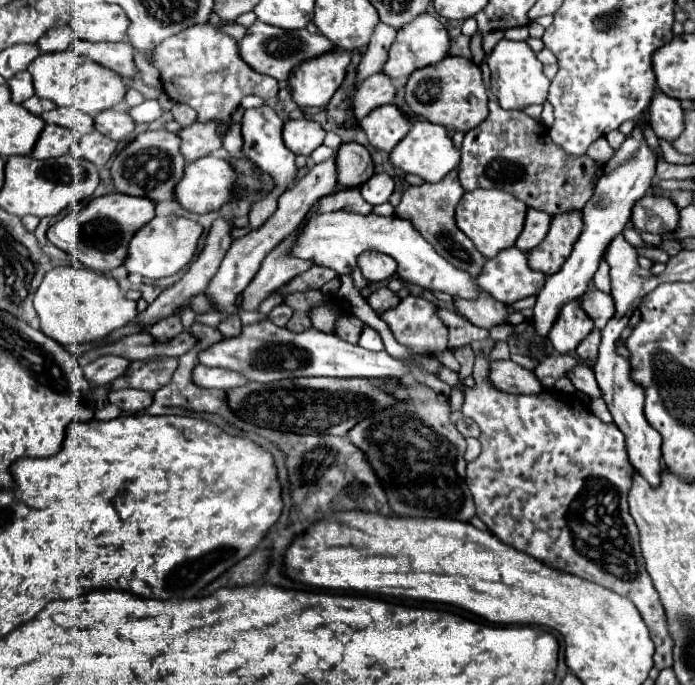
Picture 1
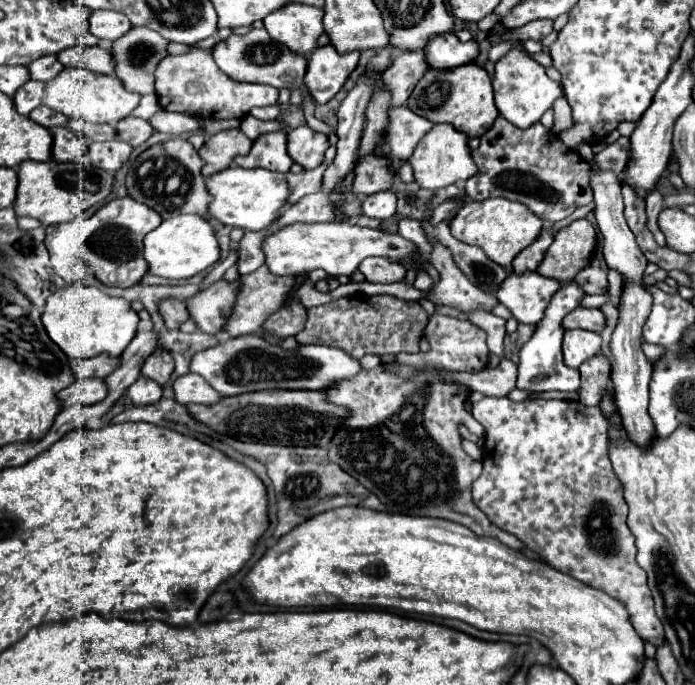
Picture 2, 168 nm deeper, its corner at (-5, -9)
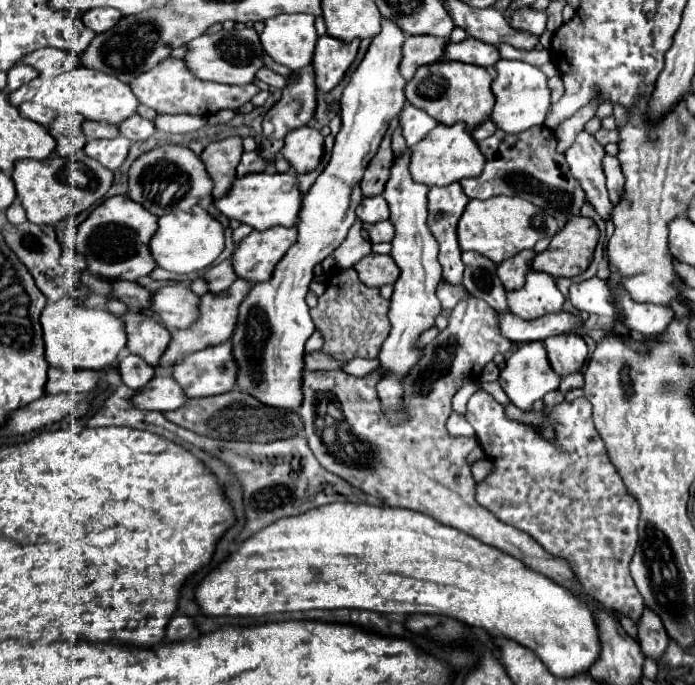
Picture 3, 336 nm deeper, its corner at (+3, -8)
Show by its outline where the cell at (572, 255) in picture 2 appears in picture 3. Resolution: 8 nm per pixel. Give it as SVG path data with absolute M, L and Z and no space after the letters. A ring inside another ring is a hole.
M571 217L551 239L549 247L533 259L533 269L559 277L581 275L593 261L599 229L593 219Z

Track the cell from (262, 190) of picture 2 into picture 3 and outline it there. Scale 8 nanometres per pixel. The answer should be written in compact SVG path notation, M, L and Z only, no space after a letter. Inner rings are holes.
M277 171L247 173L243 177L237 177L235 183L231 185L229 193L215 199L213 205L227 219L235 219L257 231L263 231L263 229L271 229L275 225L291 227L297 221L297 213L301 209L301 193L297 189L295 173L277 173Z

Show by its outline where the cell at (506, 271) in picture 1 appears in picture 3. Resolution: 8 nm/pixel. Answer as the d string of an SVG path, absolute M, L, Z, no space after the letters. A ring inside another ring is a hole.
M529 271L525 285L515 291L507 291L509 311L517 317L537 319L547 313L559 313L565 297L555 285L555 279L547 273Z

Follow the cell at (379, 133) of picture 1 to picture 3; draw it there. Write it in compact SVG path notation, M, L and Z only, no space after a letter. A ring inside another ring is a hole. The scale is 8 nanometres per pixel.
M405 105L403 111L399 113L399 125L403 129L403 137L405 137L407 145L411 147L417 141L421 141L437 125L437 121L433 117L429 117L427 113L423 113L421 109Z

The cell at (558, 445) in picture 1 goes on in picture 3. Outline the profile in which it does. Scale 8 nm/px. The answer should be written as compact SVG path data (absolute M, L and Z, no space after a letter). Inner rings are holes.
M475 391L467 403L465 419L477 433L477 441L485 457L493 463L491 473L477 483L475 499L479 505L489 509L499 521L517 527L531 535L547 553L563 557L579 583L585 587L587 595L607 605L609 609L619 611L631 621L639 621L643 615L643 597L635 589L633 577L629 573L629 561L637 547L637 521L639 505L625 491L621 477L611 465L603 439L595 431L591 419L591 403L585 397L575 401L563 401L547 413L547 421L555 431L553 441L539 433L539 427L527 425L523 421L511 421L505 415L503 405L499 405L487 391Z

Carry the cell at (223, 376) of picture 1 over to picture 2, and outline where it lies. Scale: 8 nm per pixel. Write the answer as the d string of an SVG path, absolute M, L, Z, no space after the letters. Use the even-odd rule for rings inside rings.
M191 372L173 382L173 394L179 404L213 404L221 398L215 390L211 390L211 386L207 386L207 382L203 382L203 378Z

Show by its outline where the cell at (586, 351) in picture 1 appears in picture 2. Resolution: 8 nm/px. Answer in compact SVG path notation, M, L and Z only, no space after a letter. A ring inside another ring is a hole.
M595 356L591 362L583 362L579 366L581 372L581 388L579 388L579 400L587 406L595 406L603 398L603 390L607 390L607 384L611 384L611 364L605 356Z

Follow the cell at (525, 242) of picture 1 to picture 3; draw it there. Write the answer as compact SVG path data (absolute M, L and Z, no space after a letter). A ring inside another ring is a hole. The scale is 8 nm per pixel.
M525 249L523 253L517 253L515 257L509 257L507 261L499 263L497 275L505 287L505 291L519 289L525 283L525 275L531 269L531 261L537 253L533 249Z

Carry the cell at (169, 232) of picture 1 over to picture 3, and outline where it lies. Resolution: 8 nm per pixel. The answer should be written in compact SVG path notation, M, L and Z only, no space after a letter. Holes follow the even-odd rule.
M193 207L191 213L175 209L159 217L159 227L149 241L149 249L157 267L165 271L173 271L173 273L203 271L223 251L223 227L203 209Z

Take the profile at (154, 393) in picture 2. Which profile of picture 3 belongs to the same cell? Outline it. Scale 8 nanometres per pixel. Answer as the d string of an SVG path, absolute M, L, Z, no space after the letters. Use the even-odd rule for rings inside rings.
M125 355L119 361L119 373L121 373L121 381L131 389L143 389L143 385L147 385L151 377L155 377L155 369L149 367L137 355Z

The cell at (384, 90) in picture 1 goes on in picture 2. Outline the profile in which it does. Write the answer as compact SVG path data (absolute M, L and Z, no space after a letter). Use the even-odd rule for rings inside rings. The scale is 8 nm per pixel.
M423 50L417 52L399 52L391 64L391 68L385 72L385 84L393 94L393 106L401 106L407 102L409 94L413 92L415 84L423 78L429 64L423 56Z

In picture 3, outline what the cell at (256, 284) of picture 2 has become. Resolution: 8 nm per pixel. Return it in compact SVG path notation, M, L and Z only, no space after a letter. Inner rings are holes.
M241 277L227 289L227 293L217 293L217 295L203 295L201 297L201 303L199 303L199 319L189 327L189 329L179 329L179 331L173 331L171 333L171 343L167 347L167 351L163 353L161 357L161 367L167 369L171 367L175 361L195 353L195 351L201 351L205 347L211 347L211 345L219 345L227 339L231 339L231 333L235 331L235 325L237 325L237 319L239 319L239 305L241 301L247 297L247 293L251 291L251 281L243 281Z

